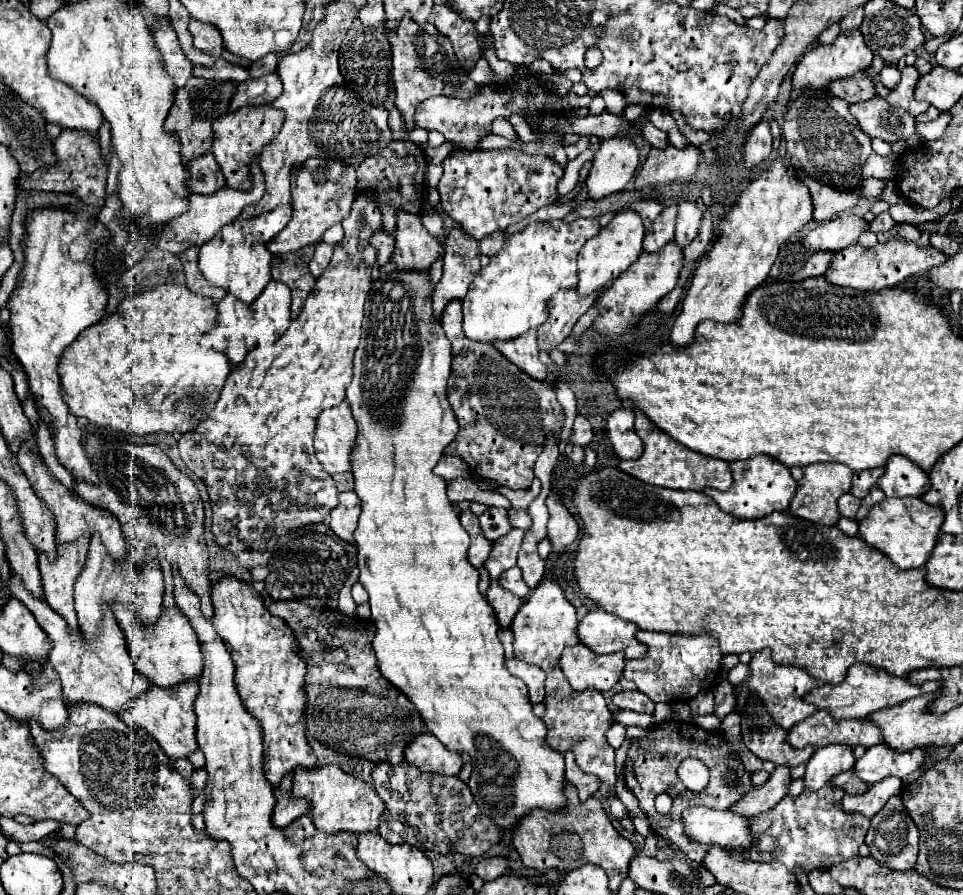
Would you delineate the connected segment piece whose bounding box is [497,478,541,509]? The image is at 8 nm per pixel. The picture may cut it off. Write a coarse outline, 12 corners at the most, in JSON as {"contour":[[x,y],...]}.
{"contour":[[534,478],[527,490],[498,487],[513,508],[527,509],[539,495],[541,482]]}

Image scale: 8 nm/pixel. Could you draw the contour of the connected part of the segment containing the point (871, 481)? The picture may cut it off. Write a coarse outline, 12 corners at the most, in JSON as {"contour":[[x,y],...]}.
{"contour":[[883,469],[855,473],[851,493],[863,499]]}

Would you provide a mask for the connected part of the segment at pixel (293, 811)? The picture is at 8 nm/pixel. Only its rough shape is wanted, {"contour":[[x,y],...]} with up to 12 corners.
{"contour":[[291,775],[275,789],[273,823],[287,827],[309,811],[305,801],[293,801]]}

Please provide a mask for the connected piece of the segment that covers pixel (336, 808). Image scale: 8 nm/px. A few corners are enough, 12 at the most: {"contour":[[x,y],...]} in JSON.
{"contour":[[337,765],[293,771],[323,833],[377,831],[375,789]]}

